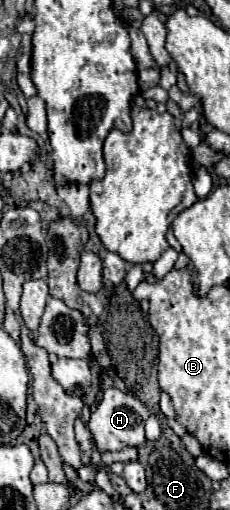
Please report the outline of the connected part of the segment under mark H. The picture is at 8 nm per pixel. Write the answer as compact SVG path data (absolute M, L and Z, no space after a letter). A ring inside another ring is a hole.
M116 387L104 389L100 405L92 411L90 431L94 435L98 451L120 451L124 447L138 447L144 443L144 421L148 419L146 405L136 399L128 391L120 391Z

